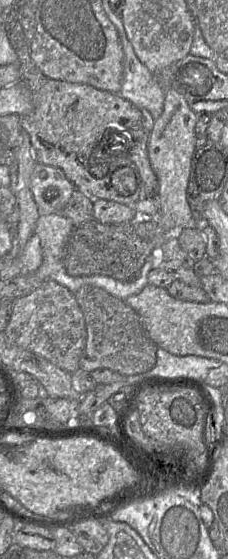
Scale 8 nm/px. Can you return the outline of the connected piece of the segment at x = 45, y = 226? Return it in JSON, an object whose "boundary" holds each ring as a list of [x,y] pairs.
{"boundary":[[[63,213],[41,215],[36,223],[34,234],[38,235],[43,261],[34,272],[36,277],[48,280],[51,275],[63,268],[63,257],[74,224]]]}

